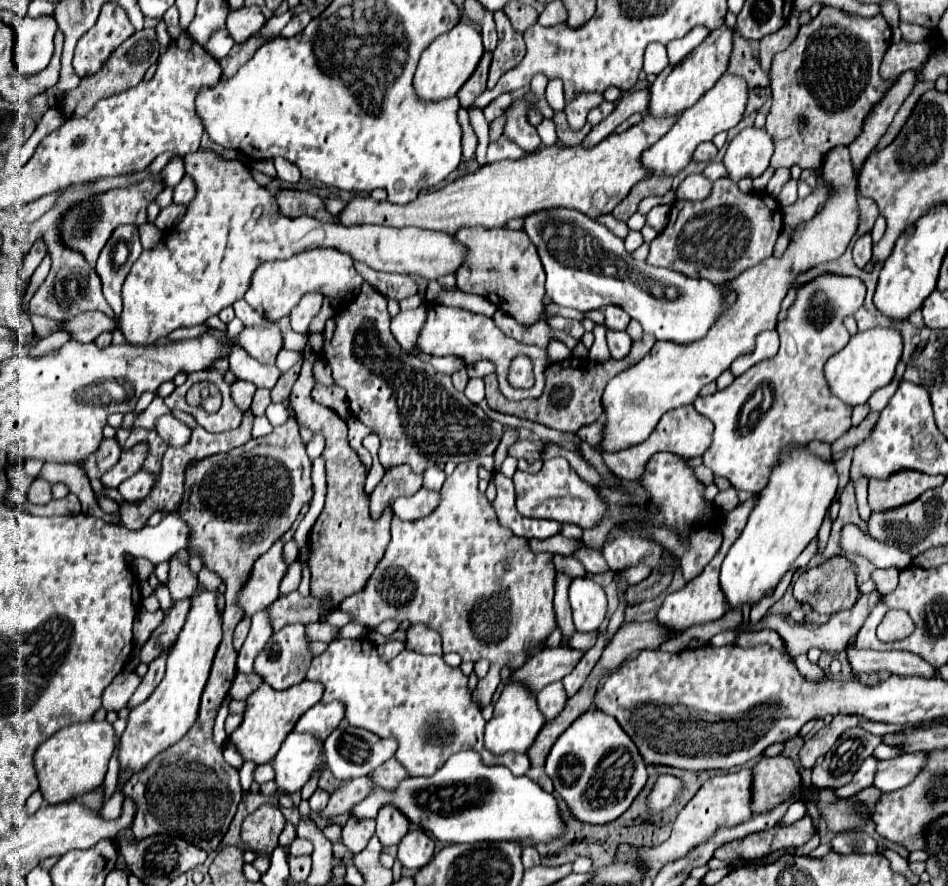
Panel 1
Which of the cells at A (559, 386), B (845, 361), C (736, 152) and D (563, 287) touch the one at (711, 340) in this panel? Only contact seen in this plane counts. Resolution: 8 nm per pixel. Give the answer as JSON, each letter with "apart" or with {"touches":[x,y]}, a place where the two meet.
{"A":{"touches":[620,372]},"B":"apart","C":"apart","D":{"touches":[710,327]}}

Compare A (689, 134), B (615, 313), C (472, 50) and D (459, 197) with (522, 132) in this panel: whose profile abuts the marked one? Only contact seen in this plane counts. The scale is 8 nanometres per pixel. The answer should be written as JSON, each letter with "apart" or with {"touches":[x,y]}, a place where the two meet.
{"A":"apart","B":"apart","C":"apart","D":{"touches":[535,150]}}

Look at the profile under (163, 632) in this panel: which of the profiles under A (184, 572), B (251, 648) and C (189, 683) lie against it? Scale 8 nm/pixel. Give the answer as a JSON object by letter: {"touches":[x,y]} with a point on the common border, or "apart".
{"A":{"touches":[181,598]},"B":"apart","C":{"touches":[182,626]}}

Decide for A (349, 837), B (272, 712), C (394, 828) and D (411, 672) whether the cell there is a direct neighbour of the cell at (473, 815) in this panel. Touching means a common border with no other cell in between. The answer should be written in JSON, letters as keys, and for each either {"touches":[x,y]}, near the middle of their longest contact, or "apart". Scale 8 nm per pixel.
{"A":{"touches":[362,819]},"B":"apart","C":{"touches":[396,808]},"D":{"touches":[481,759]}}

